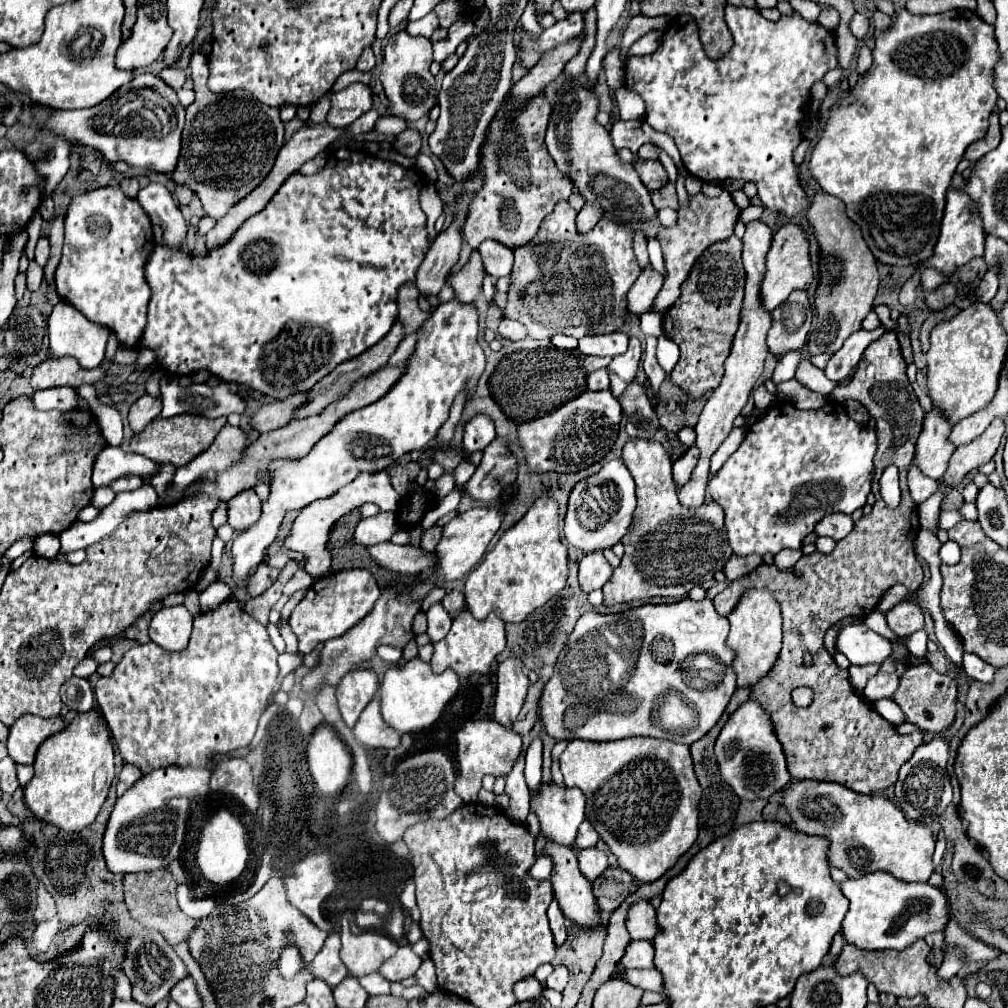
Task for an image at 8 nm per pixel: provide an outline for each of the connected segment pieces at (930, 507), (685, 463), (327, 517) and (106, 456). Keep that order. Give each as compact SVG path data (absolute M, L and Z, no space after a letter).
M938 479L938 483L940 483L940 491L938 491L936 495L932 495L932 499L924 501L922 505L918 505L920 525L922 525L924 529L932 531L932 533L938 531L938 529L936 529L936 521L938 521L938 513L940 513L940 503L942 503L942 499L950 493L950 489L952 489L952 487L948 487L948 485L944 483L944 479Z
M692 445L684 455L682 459L678 459L674 465L672 465L672 471L674 471L674 481L676 481L676 487L682 487L684 483L688 483L696 463L698 463L698 457L700 457L700 451L696 445Z
M378 471L378 473L360 473L352 483L348 483L346 487L342 487L340 493L336 493L330 499L322 499L322 501L314 501L308 507L304 507L298 517L294 519L288 535L284 537L284 547L290 551L298 551L304 555L304 569L312 575L312 577L322 577L330 571L330 561L332 555L328 551L328 539L330 539L330 531L332 527L352 509L362 507L364 503L376 503L382 511L396 511L398 503L400 503L400 495L392 489L388 473L386 471Z
M106 445L104 451L100 451L100 455L96 457L96 463L92 469L92 485L94 485L94 475L100 475L98 485L108 485L118 475L130 475L130 473L150 479L150 473L156 473L158 467L160 467L158 463L150 461L144 455Z

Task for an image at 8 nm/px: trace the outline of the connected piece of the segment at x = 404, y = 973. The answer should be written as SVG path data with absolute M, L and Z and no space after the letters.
M406 945L406 947L400 947L396 951L396 955L386 959L380 965L378 973L388 981L404 981L416 973L420 963L422 963L422 959L412 951L410 945Z

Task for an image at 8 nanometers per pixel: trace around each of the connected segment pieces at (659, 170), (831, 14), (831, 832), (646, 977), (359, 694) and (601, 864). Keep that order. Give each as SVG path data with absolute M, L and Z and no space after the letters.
M638 159L638 163L634 167L648 191L656 191L668 183L668 173L658 159L648 159L648 161Z
M823 8L818 17L818 22L829 31L834 31L838 26L839 21L840 21L839 12L834 8L831 9Z
M790 781L784 787L782 807L790 813L796 831L830 841L826 857L848 877L858 879L870 871L886 871L902 881L928 881L934 873L932 829L908 821L900 805L886 795L862 795L828 781Z
M622 969L622 979L624 979L626 983L634 985L634 987L662 993L662 975L660 975L656 969L644 969L644 971Z
M356 669L342 677L342 681L336 687L336 697L342 719L350 729L356 725L360 713L372 701L376 691L378 675L370 669Z
M592 847L592 849L580 849L578 851L578 863L580 863L580 871L586 879L594 881L596 877L600 877L604 873L604 869L608 867L606 861L606 853Z

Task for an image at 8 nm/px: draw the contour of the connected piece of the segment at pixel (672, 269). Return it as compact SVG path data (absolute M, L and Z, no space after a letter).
M722 189L722 193L716 197L706 197L704 193L698 193L694 197L690 195L688 205L678 207L676 225L674 227L660 227L656 237L662 243L666 273L664 273L664 285L660 289L660 295L656 297L656 303L652 305L652 311L666 313L676 303L676 299L680 297L680 285L688 277L694 261L702 255L702 251L708 245L712 245L714 241L728 239L734 233L734 225L736 225L738 215L740 215L740 209L732 201L730 193L726 189Z

